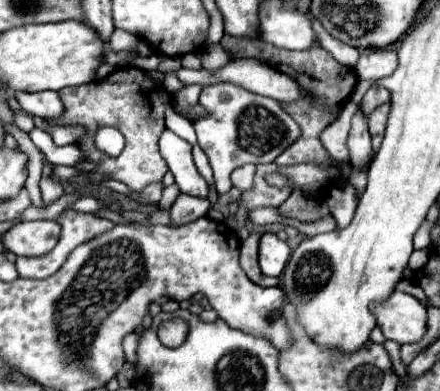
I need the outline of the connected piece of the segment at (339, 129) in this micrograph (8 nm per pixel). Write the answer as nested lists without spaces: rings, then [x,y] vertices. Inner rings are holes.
[[[349,101],[341,115],[329,125],[325,127],[325,131],[321,133],[321,143],[323,147],[329,151],[331,159],[339,161],[339,163],[349,163],[349,151],[347,151],[347,135],[349,135],[349,123],[351,123],[351,117],[355,115],[357,111],[357,103]]]

